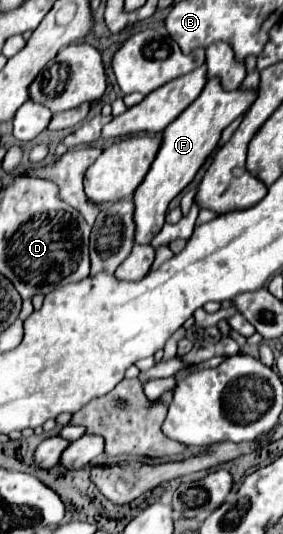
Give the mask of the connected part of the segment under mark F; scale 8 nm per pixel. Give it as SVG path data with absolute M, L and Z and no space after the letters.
M216 79L208 81L202 89L200 97L162 133L162 145L158 149L158 155L140 183L140 187L134 193L134 223L136 223L136 245L148 245L154 235L162 229L166 223L166 211L170 201L194 179L196 171L202 167L206 157L218 147L218 141L222 137L222 131L240 117L256 99L256 93L252 91L224 91Z

